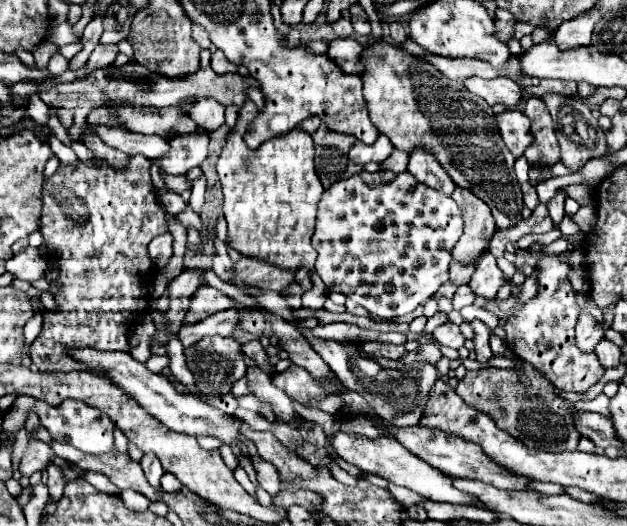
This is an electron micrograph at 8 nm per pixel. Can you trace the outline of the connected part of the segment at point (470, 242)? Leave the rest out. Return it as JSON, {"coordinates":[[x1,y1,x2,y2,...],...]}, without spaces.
{"coordinates":[[458,187,452,195,464,217,464,233,452,249,452,259,460,265,478,265,480,257,488,251,488,243,496,233,494,217,472,191]]}

